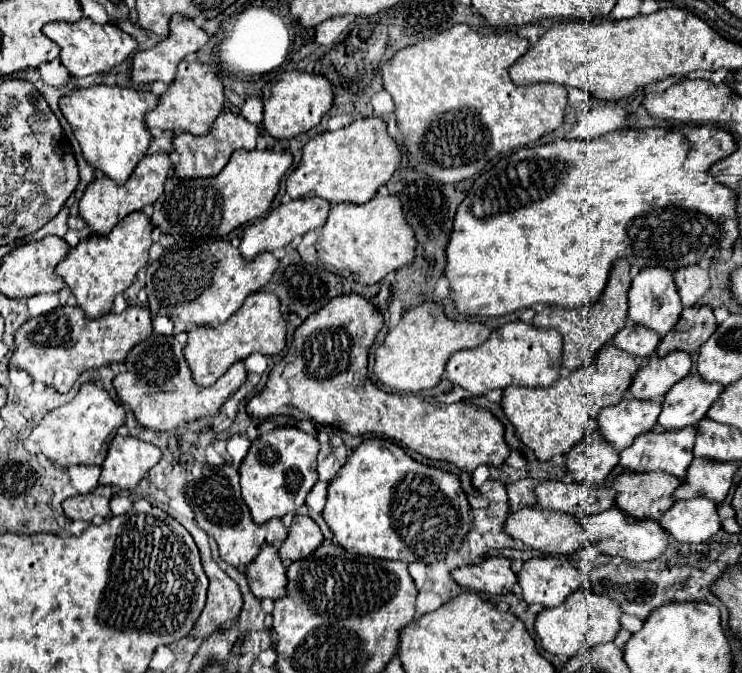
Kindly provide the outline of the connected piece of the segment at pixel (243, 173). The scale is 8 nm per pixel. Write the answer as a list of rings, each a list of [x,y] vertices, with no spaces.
[[[234,151],[228,165],[208,179],[168,177],[164,193],[156,199],[152,225],[168,235],[192,235],[196,217],[196,237],[224,237],[246,221],[254,221],[268,213],[278,191],[280,179],[292,165],[292,155],[286,151]]]

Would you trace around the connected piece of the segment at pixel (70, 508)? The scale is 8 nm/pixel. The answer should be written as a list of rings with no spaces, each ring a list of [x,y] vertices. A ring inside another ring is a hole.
[[[98,485],[96,489],[92,489],[86,495],[76,495],[70,497],[62,503],[62,509],[66,513],[68,519],[82,519],[82,521],[98,521],[110,515],[110,503],[112,499],[112,491],[110,487],[102,487]]]

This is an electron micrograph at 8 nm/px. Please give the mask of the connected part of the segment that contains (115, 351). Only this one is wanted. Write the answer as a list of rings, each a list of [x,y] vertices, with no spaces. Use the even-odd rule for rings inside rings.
[[[138,305],[126,307],[122,313],[106,313],[98,319],[88,319],[80,307],[56,307],[54,311],[50,311],[46,315],[28,319],[16,331],[16,335],[14,335],[16,349],[10,357],[8,369],[26,371],[32,377],[32,381],[40,381],[48,387],[54,387],[58,393],[68,393],[70,387],[74,385],[74,381],[80,377],[80,373],[102,367],[102,365],[110,365],[112,361],[122,363],[126,359],[128,351],[152,333],[150,321],[152,321],[150,311],[146,307],[138,307]]]

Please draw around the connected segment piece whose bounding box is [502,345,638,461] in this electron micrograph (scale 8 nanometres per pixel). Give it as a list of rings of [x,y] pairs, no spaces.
[[[606,345],[597,353],[595,363],[578,367],[568,377],[560,377],[550,387],[536,387],[536,389],[508,387],[508,389],[504,389],[502,391],[502,409],[508,417],[508,421],[514,425],[514,431],[520,437],[520,441],[534,451],[538,461],[550,461],[554,455],[566,455],[582,437],[586,437],[590,431],[594,431],[598,427],[598,421],[596,421],[598,411],[602,407],[622,401],[622,395],[630,387],[636,371],[638,371],[638,363],[632,355],[616,349],[614,345]]]

